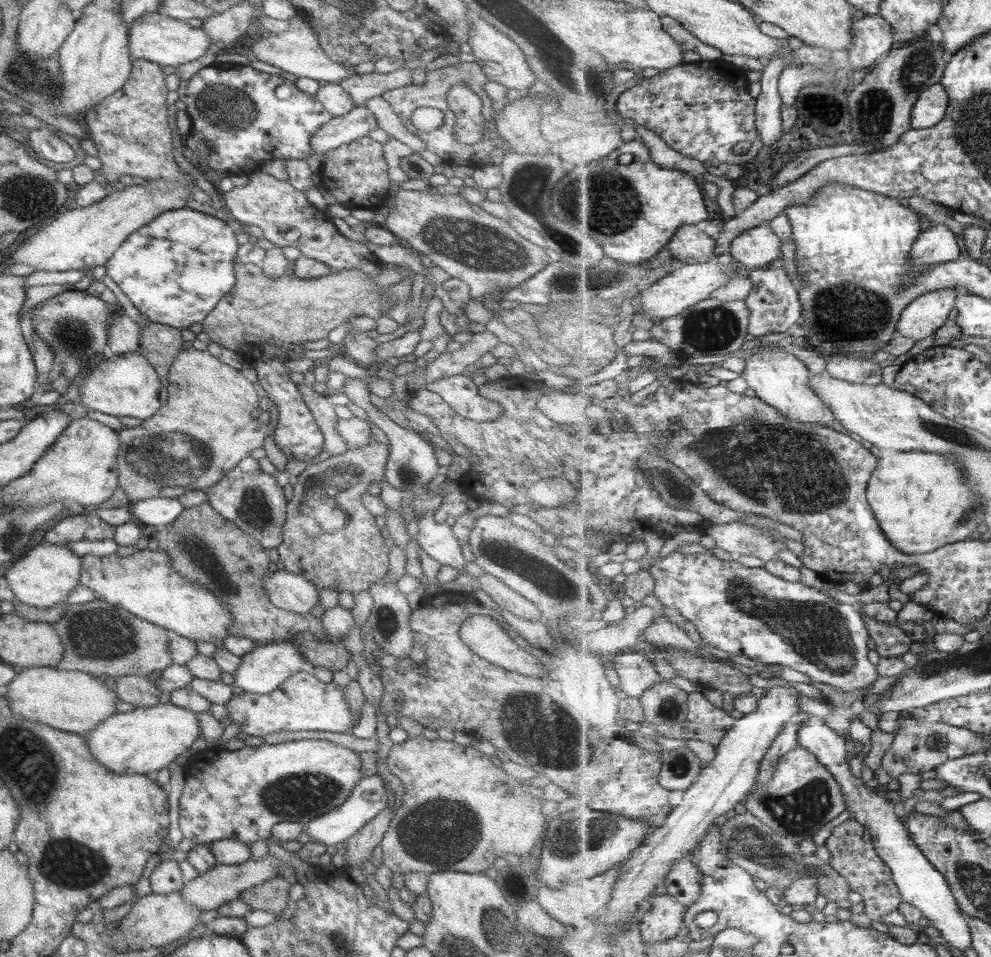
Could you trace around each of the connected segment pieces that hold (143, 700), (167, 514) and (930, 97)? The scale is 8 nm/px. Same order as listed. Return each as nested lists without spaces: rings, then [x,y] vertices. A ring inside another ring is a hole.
[[[137,675],[116,676],[113,680],[113,692],[121,702],[135,707],[148,707],[158,703],[156,684],[152,677]]]
[[[155,497],[132,503],[129,511],[141,526],[150,525],[156,529],[159,524],[169,524],[175,520],[184,508],[177,499]]]
[[[939,82],[923,91],[914,104],[911,126],[913,129],[934,127],[945,118],[950,105],[950,95]]]

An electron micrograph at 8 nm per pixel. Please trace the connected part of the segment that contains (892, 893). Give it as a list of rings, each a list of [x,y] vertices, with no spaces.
[[[855,819],[847,820],[831,830],[825,844],[831,851],[830,863],[833,868],[847,878],[853,891],[863,896],[864,913],[873,922],[883,922],[883,916],[895,912],[904,901],[894,882],[889,865],[876,849],[874,838],[865,824]]]

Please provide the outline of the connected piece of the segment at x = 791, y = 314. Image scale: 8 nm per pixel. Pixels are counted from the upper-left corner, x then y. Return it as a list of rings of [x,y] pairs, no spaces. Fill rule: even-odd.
[[[783,260],[771,262],[763,270],[752,270],[749,272],[749,281],[753,283],[753,291],[745,300],[749,306],[749,333],[751,337],[764,340],[774,339],[780,335],[786,335],[789,328],[797,325],[799,318],[803,315],[803,304],[799,298],[799,290],[793,285],[789,278]]]

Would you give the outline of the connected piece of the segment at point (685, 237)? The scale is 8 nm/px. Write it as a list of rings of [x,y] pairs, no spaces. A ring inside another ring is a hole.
[[[697,225],[682,226],[667,244],[672,257],[685,264],[705,264],[715,258],[716,240],[705,234]]]

